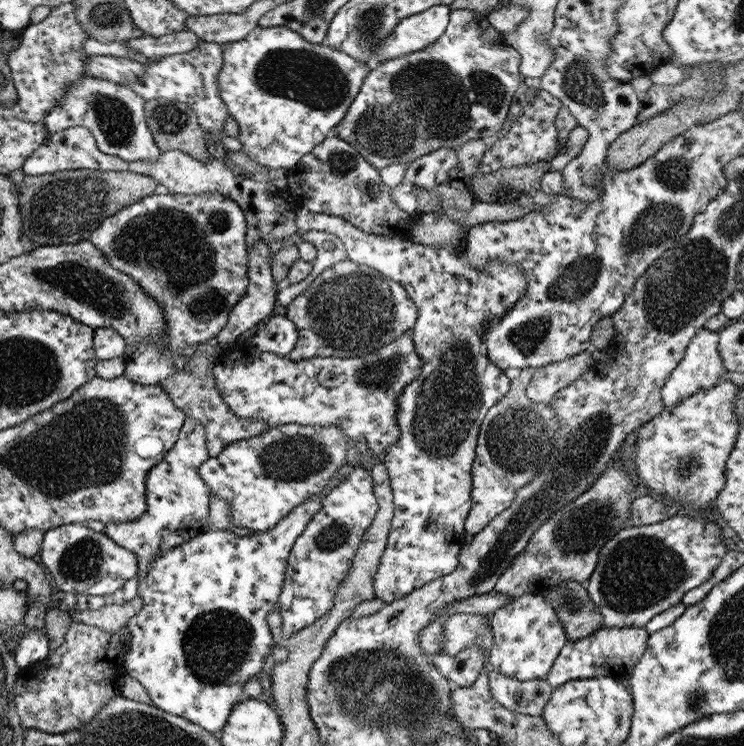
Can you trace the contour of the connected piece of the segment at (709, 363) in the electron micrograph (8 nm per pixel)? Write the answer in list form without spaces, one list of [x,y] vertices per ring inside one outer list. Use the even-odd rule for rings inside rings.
[[[700,329],[690,344],[686,346],[686,350],[682,360],[678,363],[678,366],[668,376],[666,384],[661,388],[661,399],[663,405],[666,405],[668,409],[674,407],[678,401],[697,394],[700,390],[707,390],[707,388],[714,387],[720,382],[722,373],[726,371],[724,364],[722,364],[722,358],[720,358],[718,350],[719,331],[712,331],[709,329]]]

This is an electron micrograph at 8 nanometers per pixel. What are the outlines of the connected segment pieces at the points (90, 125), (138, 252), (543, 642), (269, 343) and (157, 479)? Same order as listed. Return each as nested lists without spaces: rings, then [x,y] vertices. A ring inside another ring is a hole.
[[[84,75],[74,85],[64,91],[60,103],[56,103],[43,119],[49,134],[75,127],[83,127],[91,132],[97,148],[104,154],[117,156],[132,162],[152,161],[162,151],[153,140],[145,120],[144,99],[129,86]]]
[[[220,191],[181,195],[170,192],[156,192],[142,200],[129,204],[88,236],[102,254],[108,257],[112,267],[134,277],[142,290],[154,297],[166,317],[164,339],[168,348],[152,342],[140,342],[132,355],[125,356],[125,375],[136,384],[158,385],[174,373],[176,355],[194,344],[208,343],[226,326],[232,307],[244,296],[248,286],[248,246],[246,245],[247,224],[244,213],[236,202],[224,198]]]
[[[539,590],[517,597],[492,613],[490,622],[492,647],[488,662],[494,669],[512,680],[542,680],[552,669],[567,636],[559,617]]]
[[[272,314],[264,321],[264,326],[248,341],[262,352],[274,352],[278,356],[288,356],[298,342],[297,328],[286,315]]]
[[[186,417],[182,428],[180,428],[180,434],[178,434],[178,438],[172,445],[172,448],[169,449],[164,458],[146,476],[146,512],[138,520],[132,520],[132,522],[120,522],[120,524],[114,524],[114,522],[104,523],[104,530],[102,532],[106,533],[120,547],[130,549],[130,551],[136,553],[136,559],[138,559],[138,576],[136,578],[138,578],[138,582],[148,575],[150,563],[154,561],[154,557],[158,553],[168,551],[168,549],[182,544],[208,530],[208,517],[210,517],[209,500],[211,494],[208,486],[204,484],[204,480],[198,474],[198,467],[204,464],[210,457],[206,446],[206,430],[204,426],[198,424],[196,420]]]

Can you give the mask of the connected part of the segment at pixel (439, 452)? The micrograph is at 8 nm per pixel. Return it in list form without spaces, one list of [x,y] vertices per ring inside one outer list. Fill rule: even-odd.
[[[299,207],[296,226],[304,232],[326,231],[336,235],[347,251],[347,258],[358,264],[374,268],[389,279],[399,282],[414,301],[418,309],[416,324],[411,328],[416,353],[422,359],[422,368],[416,380],[404,388],[396,398],[396,419],[400,427],[400,440],[392,444],[384,456],[384,463],[390,475],[394,516],[391,522],[388,542],[380,558],[378,572],[374,574],[375,600],[390,604],[407,593],[416,591],[432,580],[446,576],[458,566],[458,554],[462,550],[466,532],[464,522],[472,508],[471,468],[476,456],[475,450],[480,426],[489,408],[498,404],[510,391],[511,380],[488,359],[484,351],[484,324],[492,318],[502,318],[514,304],[524,296],[528,281],[520,263],[506,263],[488,259],[484,269],[469,273],[466,268],[467,240],[457,246],[433,248],[402,237],[376,235],[360,230],[340,216],[310,212]]]

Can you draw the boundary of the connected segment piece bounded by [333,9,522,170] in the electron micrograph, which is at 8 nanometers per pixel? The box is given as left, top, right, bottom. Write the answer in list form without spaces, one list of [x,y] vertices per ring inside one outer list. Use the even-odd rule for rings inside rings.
[[[452,9],[448,26],[436,42],[371,68],[346,117],[334,128],[333,134],[352,144],[360,156],[380,170],[388,164],[406,166],[436,150],[456,150],[470,140],[502,133],[512,96],[522,87],[520,63],[521,54],[490,24],[487,15],[468,9]]]

